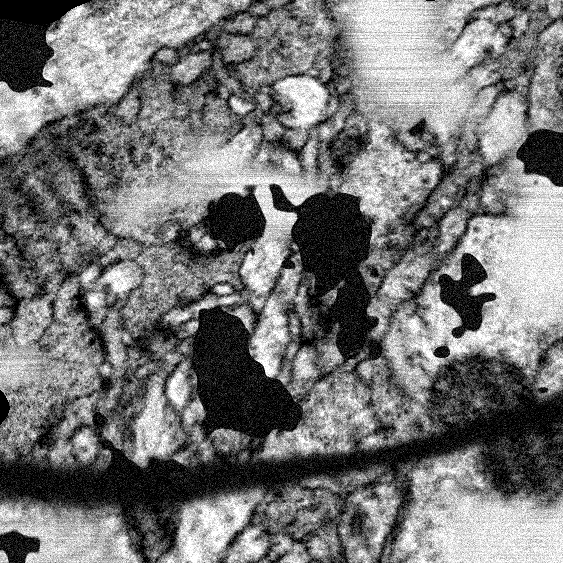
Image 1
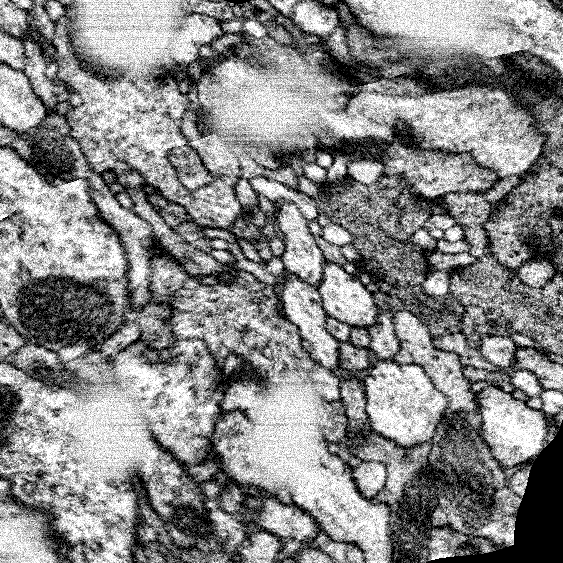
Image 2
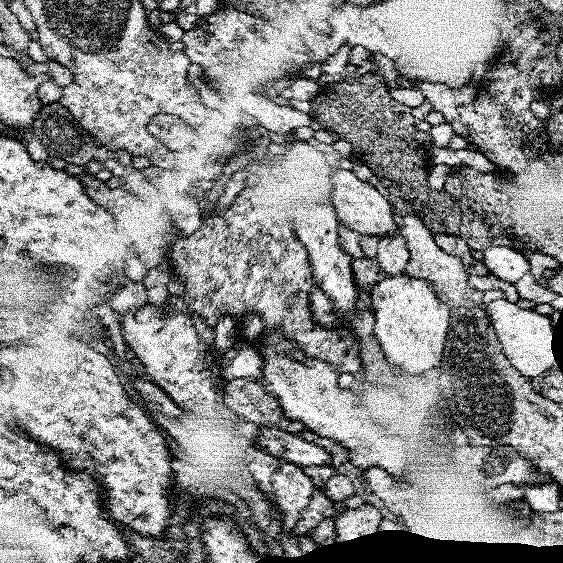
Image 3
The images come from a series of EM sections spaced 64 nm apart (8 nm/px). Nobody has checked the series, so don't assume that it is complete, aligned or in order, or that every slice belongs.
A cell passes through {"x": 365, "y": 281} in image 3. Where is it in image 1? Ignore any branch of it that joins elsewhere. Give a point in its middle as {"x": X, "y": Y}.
{"x": 225, "y": 438}

